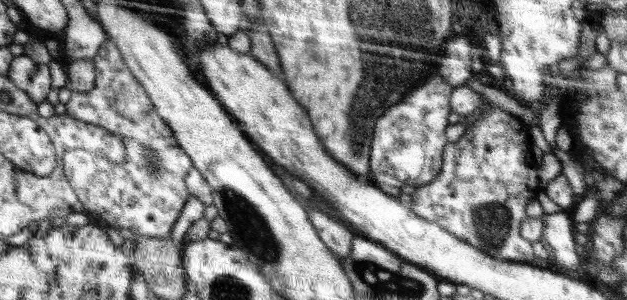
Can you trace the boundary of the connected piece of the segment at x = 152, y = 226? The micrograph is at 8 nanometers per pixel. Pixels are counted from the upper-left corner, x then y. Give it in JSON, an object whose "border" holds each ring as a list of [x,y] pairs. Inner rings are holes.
{"border":[[[110,40],[91,59],[95,68],[95,84],[87,92],[72,91],[71,98],[64,104],[66,115],[81,119],[89,124],[105,127],[111,134],[119,136],[124,142],[126,157],[121,164],[115,164],[105,157],[86,150],[71,150],[63,156],[65,178],[71,183],[73,190],[84,205],[85,212],[91,212],[99,220],[110,227],[129,228],[136,235],[166,237],[172,232],[173,225],[183,212],[183,204],[188,202],[191,192],[184,178],[193,170],[193,159],[181,149],[172,128],[156,111],[144,86],[129,71],[121,50]]]}

